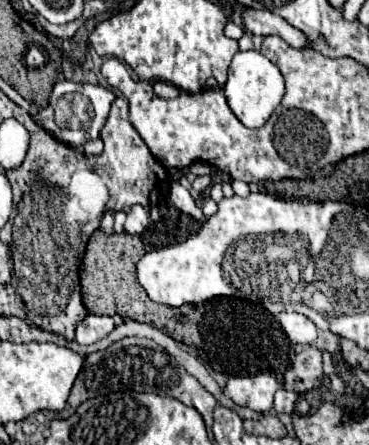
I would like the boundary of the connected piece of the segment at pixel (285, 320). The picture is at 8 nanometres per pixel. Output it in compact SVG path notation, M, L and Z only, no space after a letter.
M281 312L279 322L289 336L291 342L297 344L311 344L317 338L317 326L303 314L297 312Z

